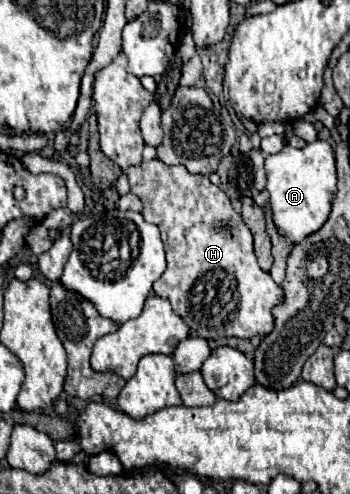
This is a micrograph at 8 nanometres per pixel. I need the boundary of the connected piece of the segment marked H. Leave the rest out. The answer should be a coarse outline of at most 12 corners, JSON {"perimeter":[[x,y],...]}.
{"perimeter":[[158,158],[130,166],[190,332],[252,338],[284,292],[224,190]]}

